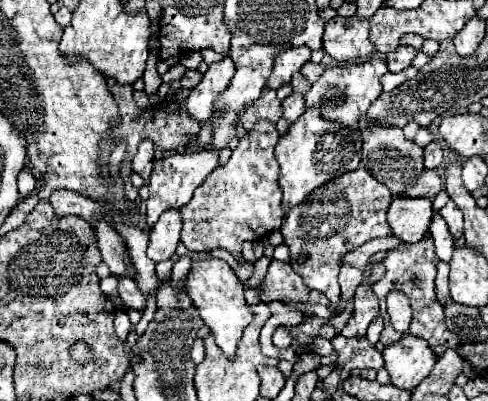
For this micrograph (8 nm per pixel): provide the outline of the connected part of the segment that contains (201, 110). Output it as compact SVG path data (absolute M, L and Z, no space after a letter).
M226 52L220 62L214 62L208 66L200 84L190 92L186 100L188 114L200 122L206 122L212 116L212 104L216 96L228 86L232 76L234 76L234 64L230 58L230 52Z

